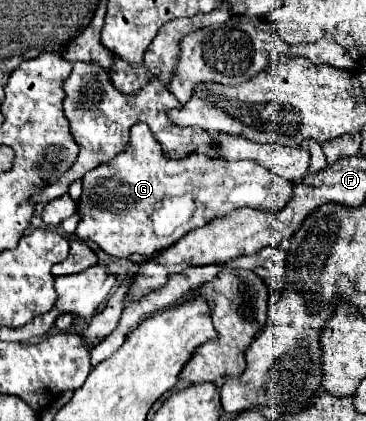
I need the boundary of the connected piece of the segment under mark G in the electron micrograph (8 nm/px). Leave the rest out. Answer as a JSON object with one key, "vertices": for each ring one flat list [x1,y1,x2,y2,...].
{"vertices":[[134,124,130,144,110,162,82,178,82,220,76,228,80,240,98,244,114,258,134,254,154,256,184,234,220,218,236,208,282,210,292,196,288,180,252,160,210,160,190,154,184,160,164,158,160,144,146,124]]}

